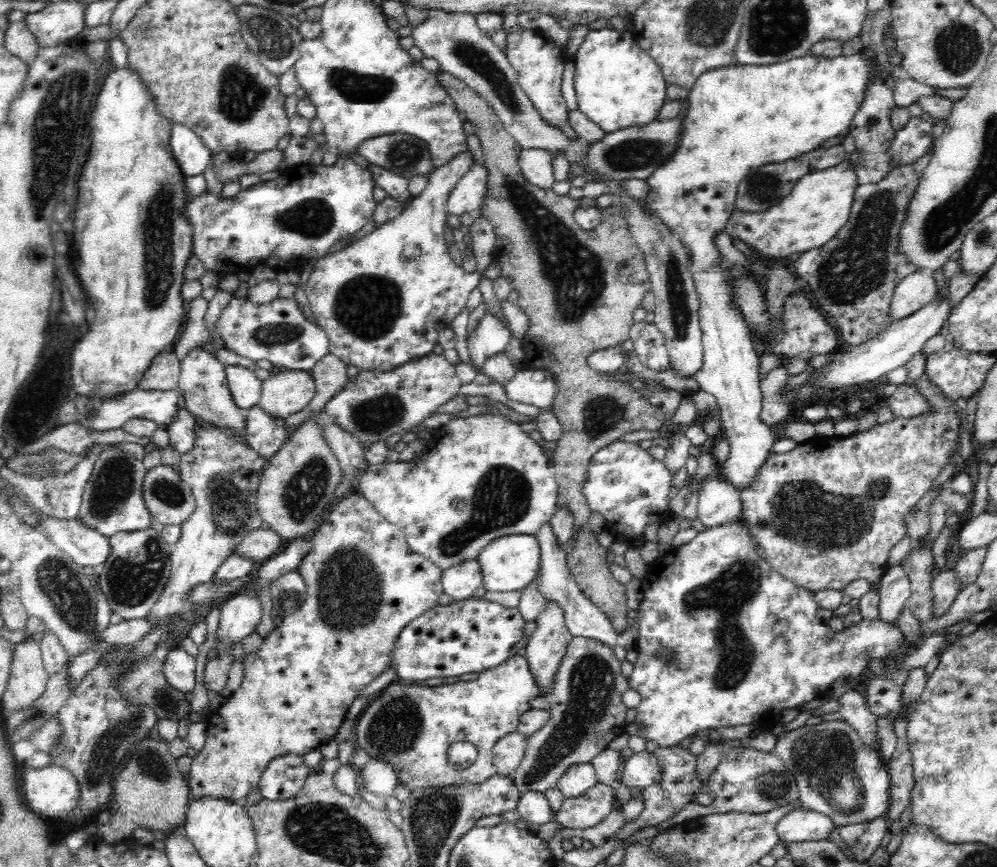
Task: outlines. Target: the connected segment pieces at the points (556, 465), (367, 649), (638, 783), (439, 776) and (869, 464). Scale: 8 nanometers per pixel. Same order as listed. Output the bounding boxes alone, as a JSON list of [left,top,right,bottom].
[[436,72,666,634],[187,491,443,803],[621,751,659,789],[355,653,538,793],[738,372,960,620]]

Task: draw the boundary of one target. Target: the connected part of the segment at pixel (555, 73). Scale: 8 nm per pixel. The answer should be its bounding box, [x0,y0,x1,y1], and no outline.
[505,25,576,141]

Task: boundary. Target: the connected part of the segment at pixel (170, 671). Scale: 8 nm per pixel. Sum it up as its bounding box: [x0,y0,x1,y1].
[162,646,195,692]

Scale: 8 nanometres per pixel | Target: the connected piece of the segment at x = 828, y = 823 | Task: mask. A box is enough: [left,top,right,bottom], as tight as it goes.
[776,809,836,843]

